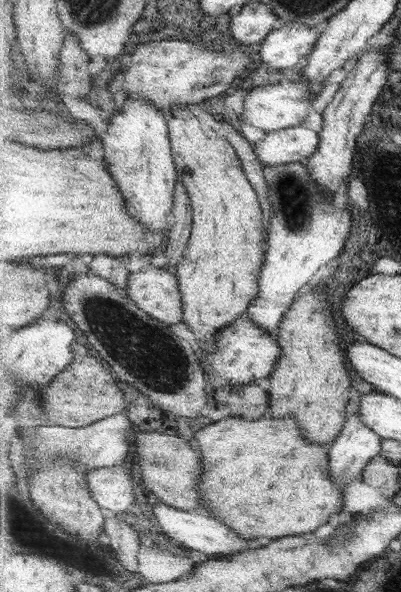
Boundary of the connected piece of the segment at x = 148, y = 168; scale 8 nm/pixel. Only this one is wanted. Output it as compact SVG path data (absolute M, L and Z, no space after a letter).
M126 99L121 110L108 119L108 127L101 142L104 159L119 190L126 197L130 214L154 231L168 231L172 226L175 185L178 165L171 148L170 121L163 109L150 101Z

